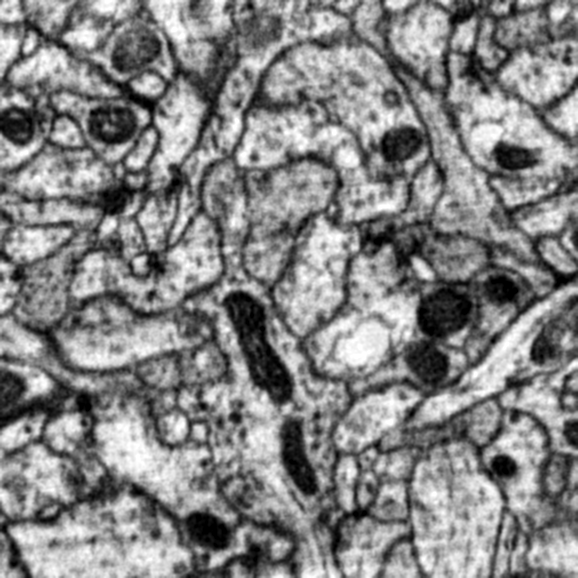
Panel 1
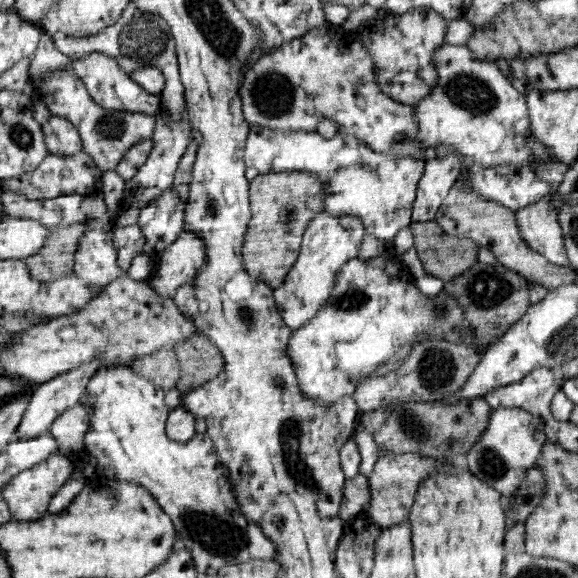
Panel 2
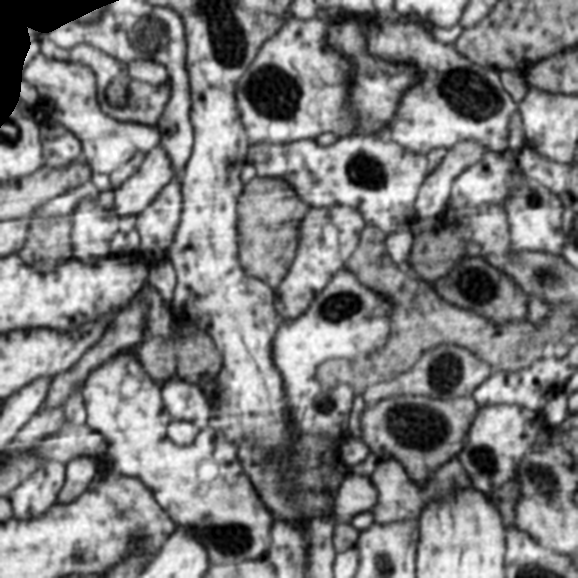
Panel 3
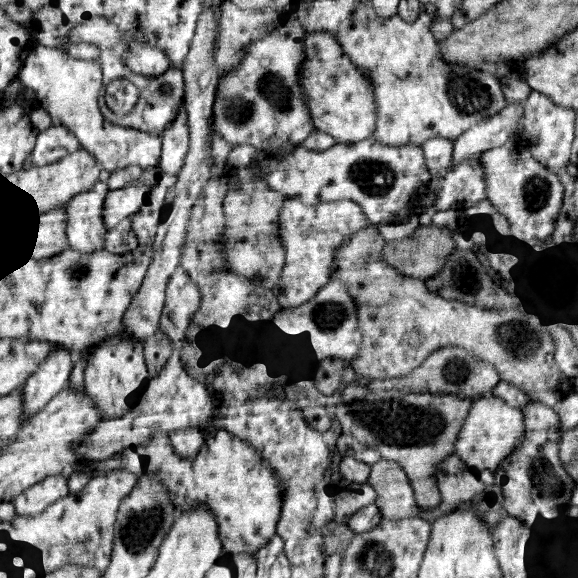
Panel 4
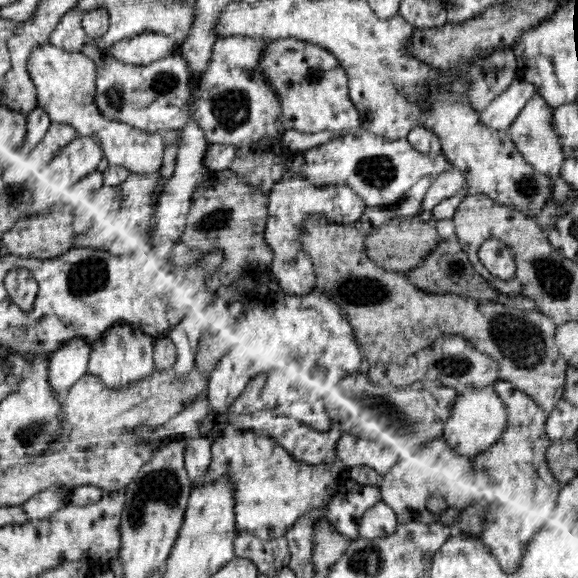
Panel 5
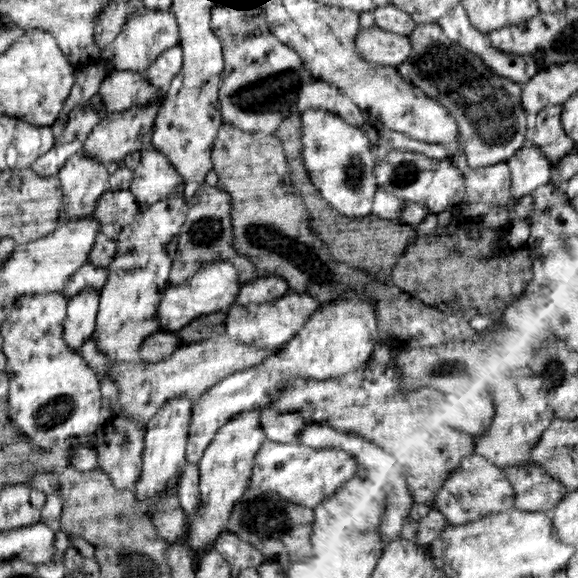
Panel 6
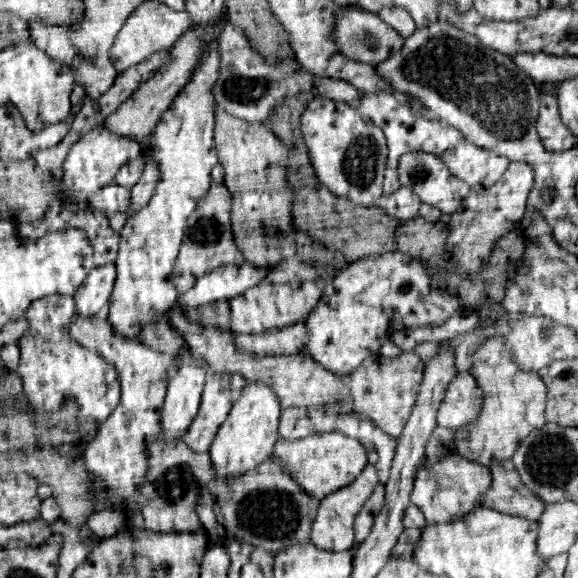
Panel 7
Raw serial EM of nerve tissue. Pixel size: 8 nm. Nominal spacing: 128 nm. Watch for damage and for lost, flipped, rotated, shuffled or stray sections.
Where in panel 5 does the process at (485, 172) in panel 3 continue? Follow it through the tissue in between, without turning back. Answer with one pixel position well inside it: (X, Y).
(445, 185)

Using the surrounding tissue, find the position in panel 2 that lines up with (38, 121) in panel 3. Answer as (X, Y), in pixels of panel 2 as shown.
(38, 121)

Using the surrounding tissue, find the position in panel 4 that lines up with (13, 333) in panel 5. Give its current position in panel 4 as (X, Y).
(6, 328)

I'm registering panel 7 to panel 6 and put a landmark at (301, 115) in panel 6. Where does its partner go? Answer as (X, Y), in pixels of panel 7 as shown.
(305, 110)

